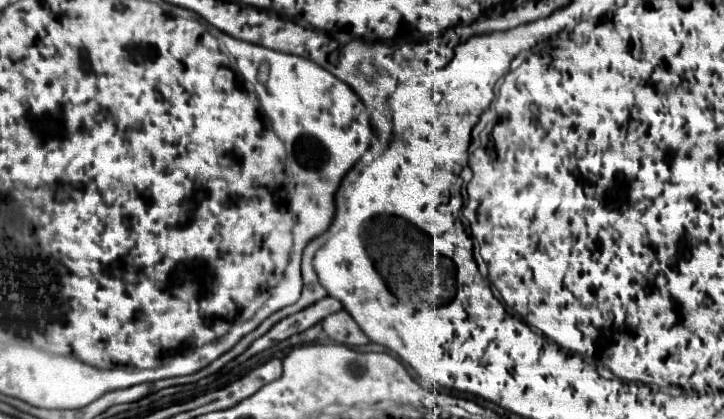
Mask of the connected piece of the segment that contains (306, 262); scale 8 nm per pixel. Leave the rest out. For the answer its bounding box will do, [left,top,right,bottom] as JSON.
[272,243,326,317]

